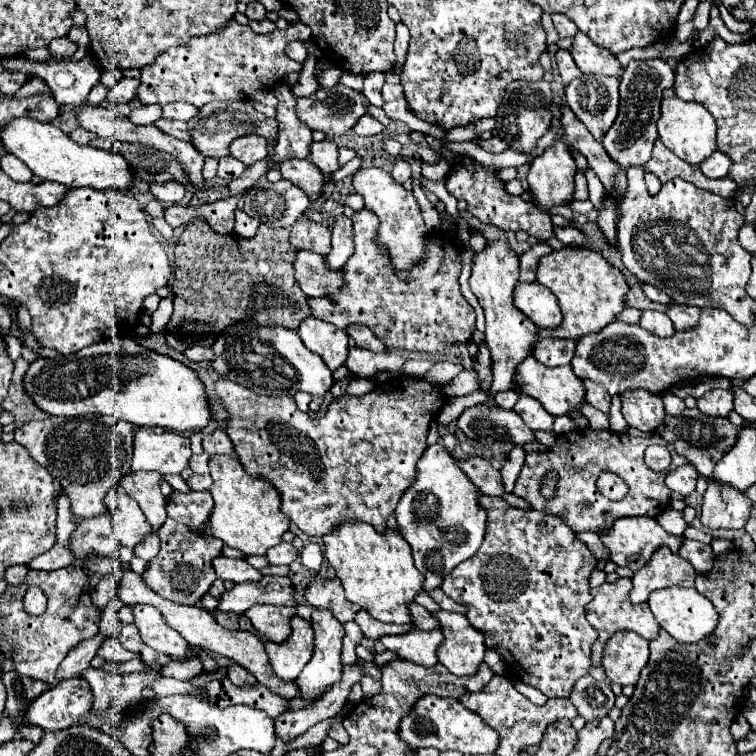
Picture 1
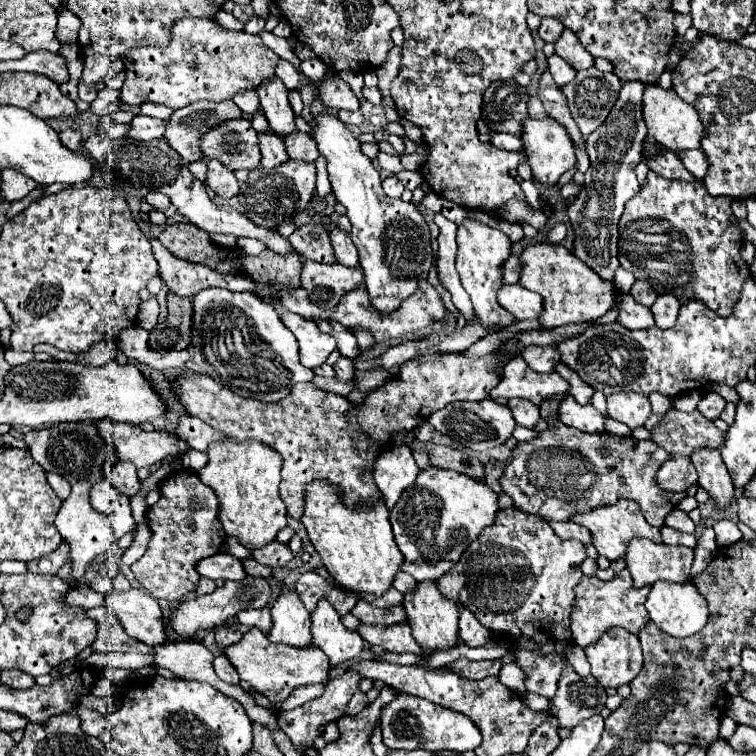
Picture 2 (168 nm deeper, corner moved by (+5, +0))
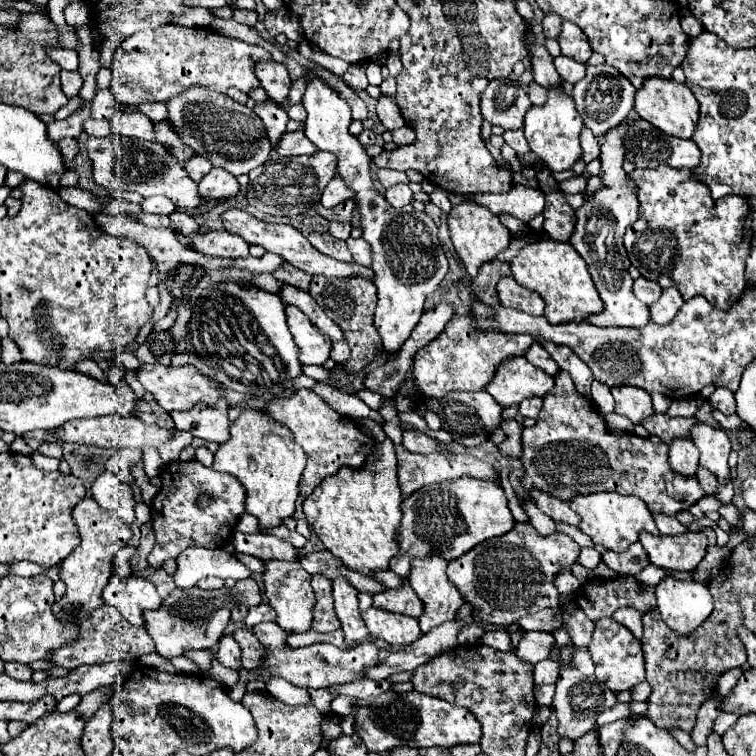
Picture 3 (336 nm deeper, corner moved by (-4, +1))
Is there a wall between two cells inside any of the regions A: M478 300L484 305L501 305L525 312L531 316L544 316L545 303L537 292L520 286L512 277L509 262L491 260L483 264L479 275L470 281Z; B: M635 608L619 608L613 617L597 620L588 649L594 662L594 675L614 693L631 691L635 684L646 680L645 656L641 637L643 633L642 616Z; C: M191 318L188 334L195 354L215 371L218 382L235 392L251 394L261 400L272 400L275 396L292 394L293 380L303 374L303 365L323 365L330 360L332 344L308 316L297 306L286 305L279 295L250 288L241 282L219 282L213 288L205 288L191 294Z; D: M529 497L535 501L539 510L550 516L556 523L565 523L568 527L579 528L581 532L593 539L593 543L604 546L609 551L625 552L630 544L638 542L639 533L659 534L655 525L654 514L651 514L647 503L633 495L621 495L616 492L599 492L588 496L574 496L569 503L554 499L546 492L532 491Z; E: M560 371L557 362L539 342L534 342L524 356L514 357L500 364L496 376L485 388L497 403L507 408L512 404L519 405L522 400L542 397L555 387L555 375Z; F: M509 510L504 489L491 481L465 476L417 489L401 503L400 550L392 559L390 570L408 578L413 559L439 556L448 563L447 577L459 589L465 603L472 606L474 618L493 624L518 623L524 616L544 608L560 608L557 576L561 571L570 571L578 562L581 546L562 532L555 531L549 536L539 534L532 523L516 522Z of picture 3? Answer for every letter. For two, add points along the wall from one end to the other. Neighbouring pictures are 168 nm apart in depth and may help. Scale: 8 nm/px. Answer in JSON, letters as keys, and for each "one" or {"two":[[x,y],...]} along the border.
{"A":{"two":[[511,277],[505,276],[496,285],[495,292],[498,302]]},"B":{"two":[[611,617],[622,623],[639,639]]},"C":{"two":[[286,305],[284,307],[286,324],[299,348],[298,358],[302,365]]},"D":{"two":[[568,503],[580,518],[578,526]]},"E":{"two":[[523,357],[539,367],[554,377]]},"F":{"two":[[516,523],[504,533],[485,539],[448,563]]}}

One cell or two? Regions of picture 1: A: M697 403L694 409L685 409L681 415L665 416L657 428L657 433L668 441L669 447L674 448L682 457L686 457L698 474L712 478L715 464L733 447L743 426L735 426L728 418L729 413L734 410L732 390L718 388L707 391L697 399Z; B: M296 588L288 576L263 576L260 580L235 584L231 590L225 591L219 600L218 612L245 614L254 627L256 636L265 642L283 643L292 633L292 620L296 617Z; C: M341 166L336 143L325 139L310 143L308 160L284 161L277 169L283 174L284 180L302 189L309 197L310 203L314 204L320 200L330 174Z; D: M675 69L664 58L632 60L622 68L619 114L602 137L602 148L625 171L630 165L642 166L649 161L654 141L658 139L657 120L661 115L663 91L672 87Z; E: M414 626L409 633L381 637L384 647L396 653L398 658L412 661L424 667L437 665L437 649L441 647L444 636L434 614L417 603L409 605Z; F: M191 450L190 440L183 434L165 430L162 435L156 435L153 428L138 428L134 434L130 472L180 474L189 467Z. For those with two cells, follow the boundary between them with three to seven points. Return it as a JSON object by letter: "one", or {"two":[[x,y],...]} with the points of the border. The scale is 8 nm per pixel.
{"A":{"two":[[696,407],[711,416],[727,417]]},"B":{"two":[[295,607],[292,605],[257,603],[253,604],[243,613]]},"C":{"two":[[307,160],[310,160],[328,177]]},"D":"one","E":{"two":[[413,627],[422,630],[440,630]]},"F":"one"}

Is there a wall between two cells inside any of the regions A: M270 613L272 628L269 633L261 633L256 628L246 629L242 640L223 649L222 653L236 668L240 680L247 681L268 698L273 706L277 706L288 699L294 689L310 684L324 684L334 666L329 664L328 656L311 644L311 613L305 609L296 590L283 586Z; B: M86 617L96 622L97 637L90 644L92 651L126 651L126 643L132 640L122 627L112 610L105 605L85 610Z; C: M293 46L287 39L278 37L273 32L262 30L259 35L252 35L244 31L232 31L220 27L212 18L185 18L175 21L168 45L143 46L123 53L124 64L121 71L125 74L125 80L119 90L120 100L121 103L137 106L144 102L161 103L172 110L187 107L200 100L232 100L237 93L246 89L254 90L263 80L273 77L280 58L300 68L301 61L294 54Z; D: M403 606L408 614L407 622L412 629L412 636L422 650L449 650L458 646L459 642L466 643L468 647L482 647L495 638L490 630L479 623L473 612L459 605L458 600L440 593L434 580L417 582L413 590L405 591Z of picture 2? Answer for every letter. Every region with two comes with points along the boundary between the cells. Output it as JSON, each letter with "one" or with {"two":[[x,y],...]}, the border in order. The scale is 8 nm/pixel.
{"A":{"two":[[267,634],[267,638],[273,643],[285,643],[292,647],[306,647],[311,644]]},"B":"one","C":{"two":[[259,35],[262,42],[279,58]]},"D":{"two":[[462,607],[459,610],[458,616],[458,639],[460,641]]}}

